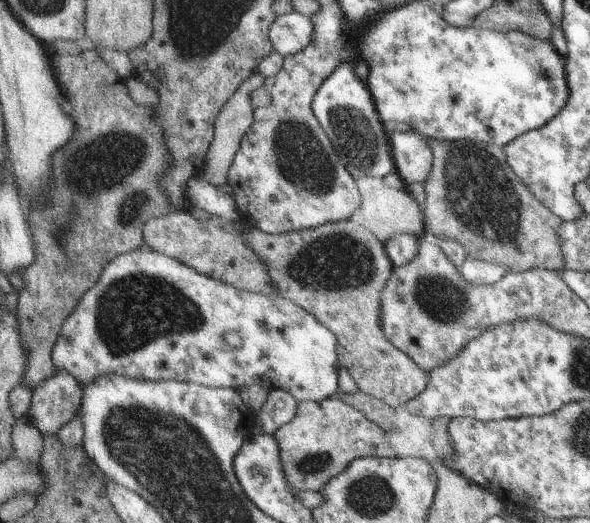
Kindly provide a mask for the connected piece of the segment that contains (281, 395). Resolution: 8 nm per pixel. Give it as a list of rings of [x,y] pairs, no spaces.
[[[270,390],[268,402],[264,405],[261,413],[256,414],[262,432],[276,434],[282,425],[292,422],[296,416],[299,403],[299,400],[287,390]]]

